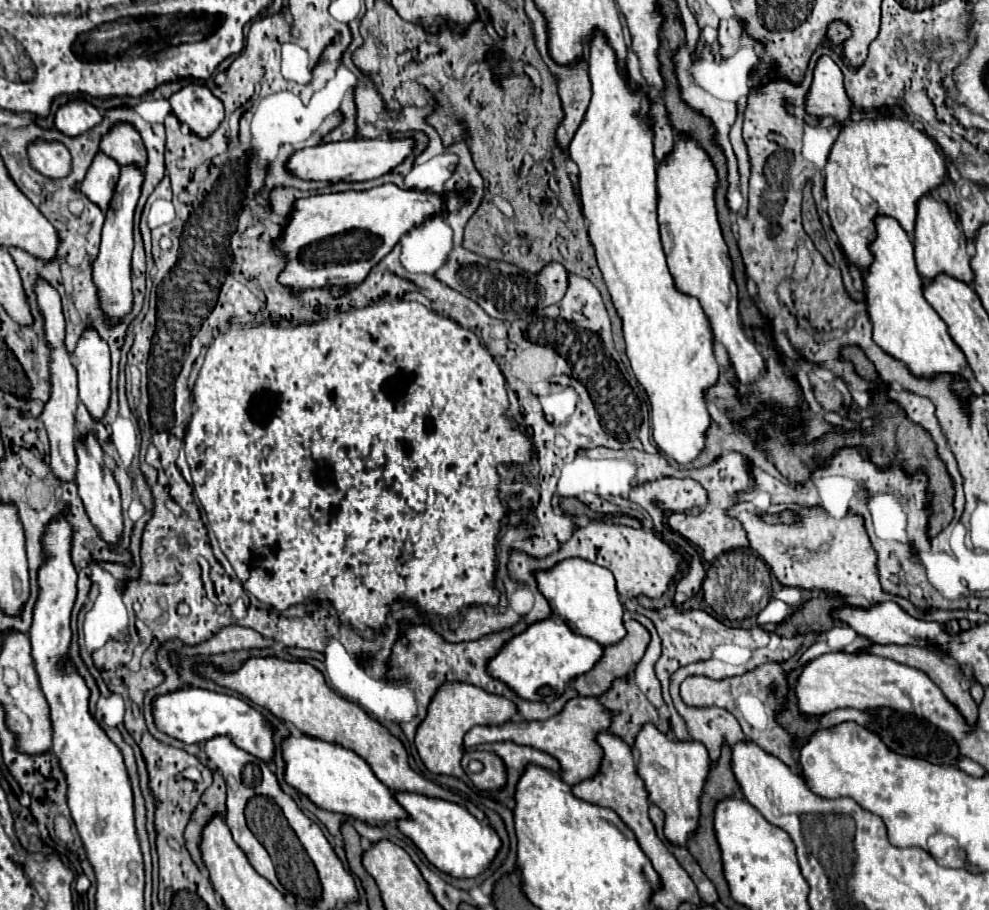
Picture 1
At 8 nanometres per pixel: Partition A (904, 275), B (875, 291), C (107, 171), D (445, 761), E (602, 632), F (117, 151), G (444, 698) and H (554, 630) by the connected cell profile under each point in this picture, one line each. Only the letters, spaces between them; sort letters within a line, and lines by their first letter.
A B
C
D G
E
F
H

